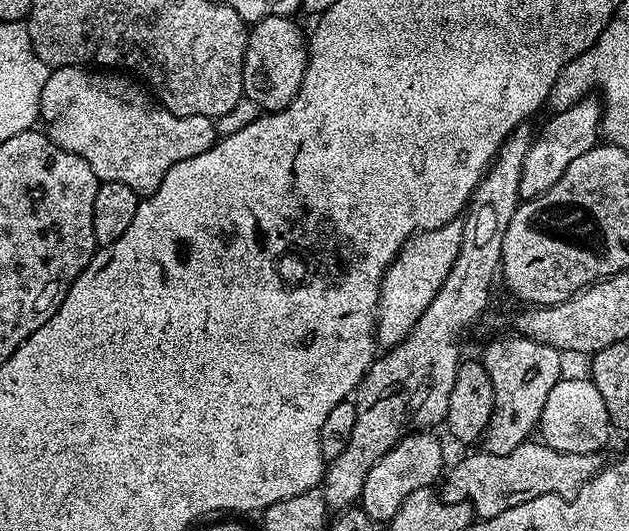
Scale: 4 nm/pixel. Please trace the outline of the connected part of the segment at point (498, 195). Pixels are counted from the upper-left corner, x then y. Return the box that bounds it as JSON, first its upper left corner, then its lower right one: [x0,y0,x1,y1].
[323,125,533,509]

